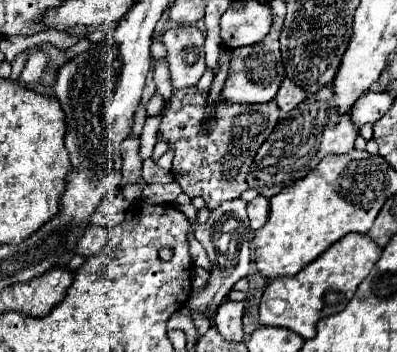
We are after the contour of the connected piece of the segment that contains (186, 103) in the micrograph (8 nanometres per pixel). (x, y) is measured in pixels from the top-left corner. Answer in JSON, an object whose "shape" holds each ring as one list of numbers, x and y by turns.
{"shape":[[184,87,178,89,172,99,168,101,160,127,158,127,158,139,166,141,170,149,174,151,174,161,172,161,172,175,176,183,182,187,182,191,190,197,202,197,206,201,206,207,212,211,220,207,224,201,238,199,246,189,246,173,252,165,252,159,260,145,268,139,268,135,274,131,278,119,280,119,280,109,276,107,274,101,268,103,222,103,222,97,216,99,214,103,214,113,206,111,208,107,208,93,198,91,198,87]]}

